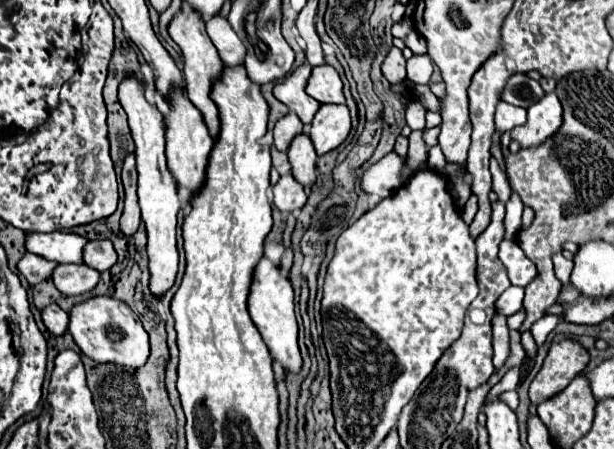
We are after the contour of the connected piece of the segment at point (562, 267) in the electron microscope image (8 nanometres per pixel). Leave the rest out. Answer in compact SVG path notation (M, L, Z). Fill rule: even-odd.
M557 253L553 257L553 263L555 263L555 275L561 281L561 285L563 287L569 285L569 277L571 277L571 271L573 271L573 261L567 261L561 253Z

